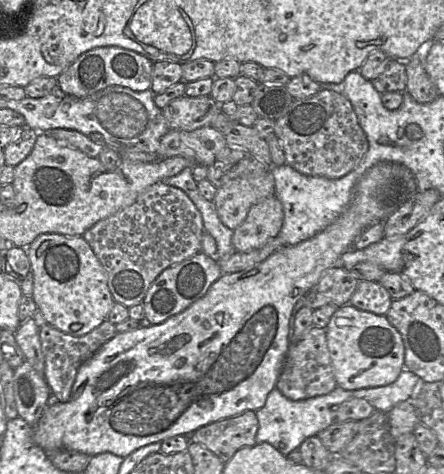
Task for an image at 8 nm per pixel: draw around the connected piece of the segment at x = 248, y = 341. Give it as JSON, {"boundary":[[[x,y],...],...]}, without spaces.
{"boundary":[[[380,162],[368,169],[357,181],[350,204],[346,210],[328,227],[310,239],[296,245],[284,246],[264,261],[248,271],[222,274],[208,289],[203,297],[195,301],[182,312],[171,316],[166,321],[140,327],[128,332],[117,333],[106,342],[96,353],[85,361],[78,369],[71,396],[67,402],[52,401],[44,409],[39,421],[33,426],[34,441],[44,451],[67,449],[77,451],[89,456],[110,452],[125,458],[140,447],[176,435],[191,435],[202,426],[222,419],[239,415],[245,411],[257,411],[262,408],[268,394],[276,387],[276,382],[283,368],[289,343],[289,318],[296,302],[303,298],[319,281],[322,274],[329,268],[338,266],[341,255],[353,248],[354,242],[368,227],[385,220],[394,212],[396,207],[397,180],[401,181],[405,166],[393,162]]]}

